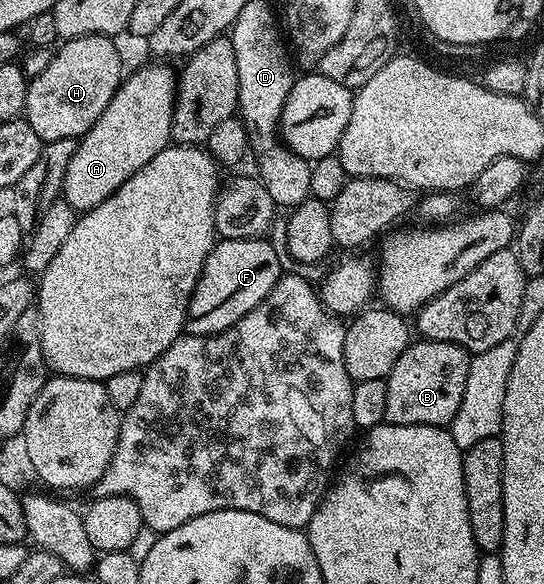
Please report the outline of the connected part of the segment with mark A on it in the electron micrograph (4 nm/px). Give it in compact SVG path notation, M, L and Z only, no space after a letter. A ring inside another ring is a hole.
M153 61L150 64L150 67L141 67L130 75L128 72L122 78L115 97L111 97L107 109L99 113L99 121L95 121L89 132L81 136L75 157L67 161L61 195L79 213L95 209L107 201L107 197L111 197L123 181L135 177L135 173L139 173L155 153L170 146L179 75L164 62Z

